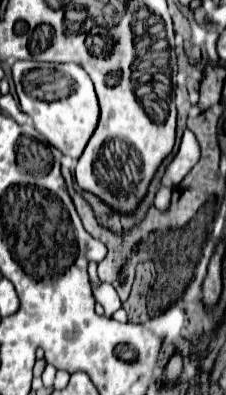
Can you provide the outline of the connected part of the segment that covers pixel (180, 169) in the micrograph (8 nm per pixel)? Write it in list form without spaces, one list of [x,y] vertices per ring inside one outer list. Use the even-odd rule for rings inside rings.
[[[186,130],[182,134],[182,140],[180,140],[180,148],[178,152],[174,154],[174,158],[170,160],[170,164],[166,166],[164,170],[164,176],[160,180],[162,186],[168,186],[168,188],[174,188],[182,182],[182,178],[192,170],[192,166],[198,162],[200,158],[200,148],[198,148],[198,142],[194,140],[194,134],[190,130]]]

